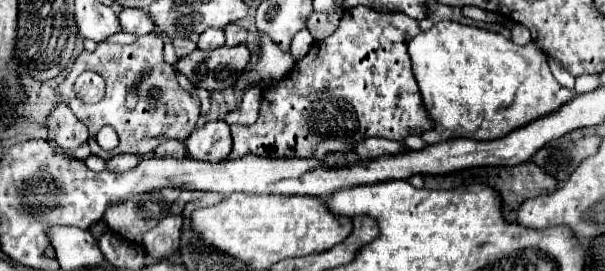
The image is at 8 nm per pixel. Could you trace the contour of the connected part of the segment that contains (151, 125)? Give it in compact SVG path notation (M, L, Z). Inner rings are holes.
M158 33L142 35L130 45L98 43L96 51L92 51L92 53L82 51L74 61L74 67L72 67L70 75L62 83L56 85L56 93L58 93L60 101L66 103L66 105L70 103L70 109L76 113L76 117L82 123L88 125L88 129L90 129L88 145L90 145L94 155L100 155L102 159L110 159L110 157L120 155L120 153L134 153L134 155L140 153L140 155L144 155L144 153L154 151L164 141L170 141L170 139L182 141L194 131L196 121L200 117L200 103L194 101L180 87L174 67L164 61L162 45L164 45L164 41ZM82 71L96 71L106 81L104 99L96 105L84 105L74 97L72 83ZM144 71L150 71L148 77L142 77ZM130 91L136 91L136 95L138 95L138 103L136 103L134 109L126 107L126 97L128 97ZM104 125L110 125L120 137L118 147L112 149L112 151L104 151L96 143L96 133Z

